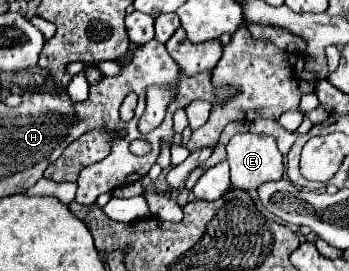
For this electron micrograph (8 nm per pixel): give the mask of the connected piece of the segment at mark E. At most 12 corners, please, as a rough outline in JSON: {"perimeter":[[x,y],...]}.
{"perimeter":[[237,133],[227,143],[231,185],[277,181],[283,155],[269,135]]}

